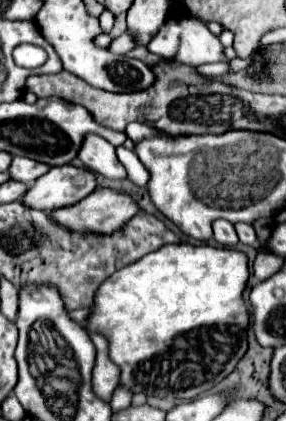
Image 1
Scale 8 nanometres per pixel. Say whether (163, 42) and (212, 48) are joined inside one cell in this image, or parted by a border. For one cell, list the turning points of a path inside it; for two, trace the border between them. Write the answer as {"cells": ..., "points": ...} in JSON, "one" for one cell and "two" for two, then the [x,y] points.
{"cells":"two","points":[[172,61],[173,56],[176,56],[178,48],[179,28],[176,25],[176,23]]}

